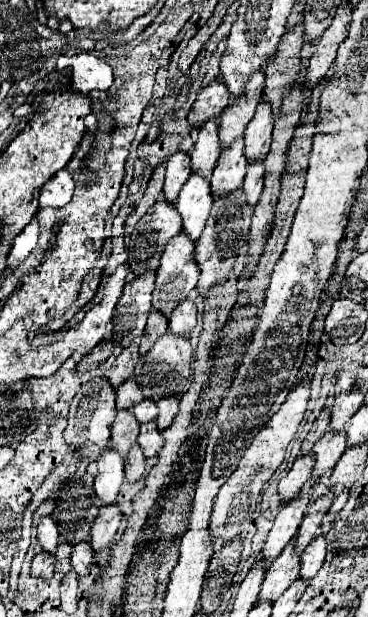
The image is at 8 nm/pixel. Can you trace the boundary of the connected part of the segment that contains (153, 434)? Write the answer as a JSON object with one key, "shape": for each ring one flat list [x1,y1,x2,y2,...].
{"shape":[[149,421,149,423,143,423,141,425,141,433,139,433,139,445,145,453,145,457,155,457,157,451,163,447,165,439,161,435,161,431,157,429,157,423,155,421]]}

